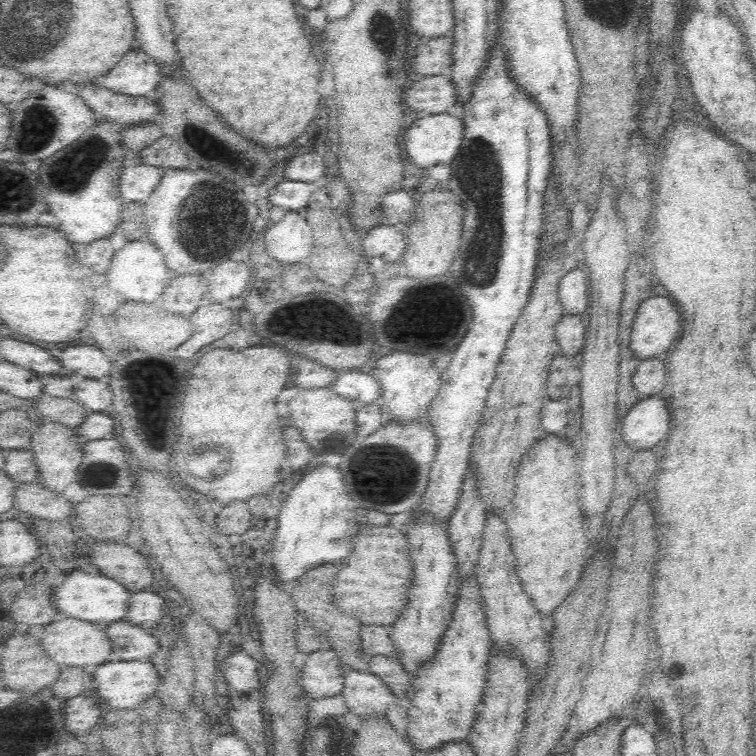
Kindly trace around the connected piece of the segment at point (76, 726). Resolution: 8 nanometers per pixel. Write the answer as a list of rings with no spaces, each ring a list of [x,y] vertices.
[[[76,696],[64,702],[64,728],[72,736],[82,736],[86,732],[92,734],[102,716],[98,704],[90,696]]]

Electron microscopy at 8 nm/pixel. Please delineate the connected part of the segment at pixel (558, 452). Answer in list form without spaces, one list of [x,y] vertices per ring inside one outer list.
[[[552,434],[542,435],[540,442],[522,457],[516,478],[516,498],[502,520],[508,528],[520,584],[542,617],[552,616],[558,604],[570,596],[588,558],[588,526],[580,516],[572,478],[576,470],[574,458],[576,452],[566,442]]]

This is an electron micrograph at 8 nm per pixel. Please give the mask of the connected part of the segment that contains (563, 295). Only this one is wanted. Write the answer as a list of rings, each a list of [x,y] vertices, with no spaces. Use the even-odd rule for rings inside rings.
[[[575,267],[558,284],[558,299],[564,315],[578,315],[588,308],[588,276],[585,268]]]

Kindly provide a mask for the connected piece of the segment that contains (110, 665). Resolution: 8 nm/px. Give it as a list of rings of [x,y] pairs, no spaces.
[[[108,661],[106,664],[100,664],[98,668],[94,668],[93,682],[95,684],[92,688],[91,694],[98,694],[102,698],[104,704],[108,704],[110,708],[134,708],[134,706],[141,705],[141,702],[146,700],[152,693],[156,692],[157,686],[160,684],[160,676],[154,670],[154,666],[150,662],[144,661]]]

